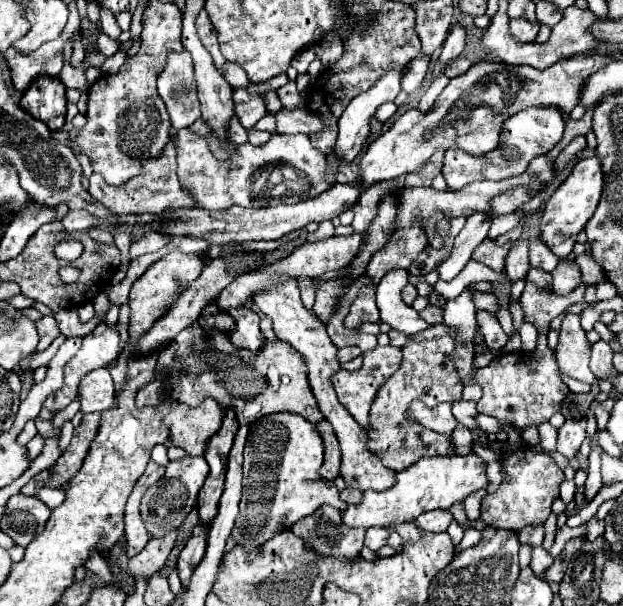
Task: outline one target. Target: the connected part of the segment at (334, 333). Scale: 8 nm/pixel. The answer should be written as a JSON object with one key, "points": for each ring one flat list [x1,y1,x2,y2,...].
{"points":[[363,276,363,278,359,278,353,286,349,286,345,298,343,298,343,300,339,302,339,306,337,306,335,316,333,316,333,318,329,320,329,324,327,324,329,338,333,340,333,344,335,344,337,348,343,348,343,346,347,345,361,348,364,346,364,350,362,350,362,353,364,353,365,351,374,349,377,345,375,335,347,330,347,328,343,326,343,320,345,320,345,316,347,316,347,312,349,312,351,302,357,298,359,290,361,290,363,286,367,286,367,284,371,284,371,280,369,280,367,276]]}

